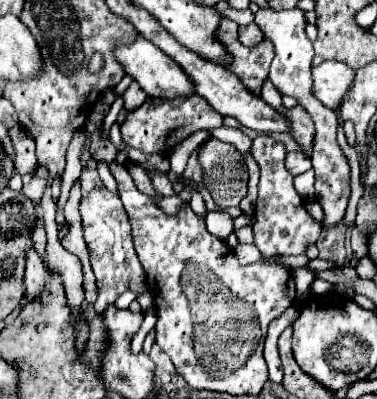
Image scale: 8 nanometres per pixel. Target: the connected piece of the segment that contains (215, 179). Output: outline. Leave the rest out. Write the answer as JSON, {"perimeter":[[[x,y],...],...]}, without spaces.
{"perimeter":[[[210,139],[208,143],[204,143],[202,151],[200,151],[200,165],[204,169],[204,185],[206,189],[210,189],[216,205],[220,209],[228,209],[228,207],[238,207],[240,201],[246,197],[248,193],[248,185],[238,183],[234,185],[234,167],[238,169],[238,165],[244,165],[244,159],[234,161],[234,145],[218,141],[218,139]]]}

